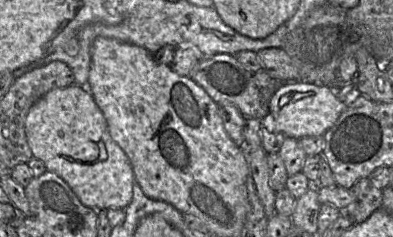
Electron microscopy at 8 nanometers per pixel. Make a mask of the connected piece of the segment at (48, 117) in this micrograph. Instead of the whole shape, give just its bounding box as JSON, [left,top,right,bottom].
[25,84,134,211]

